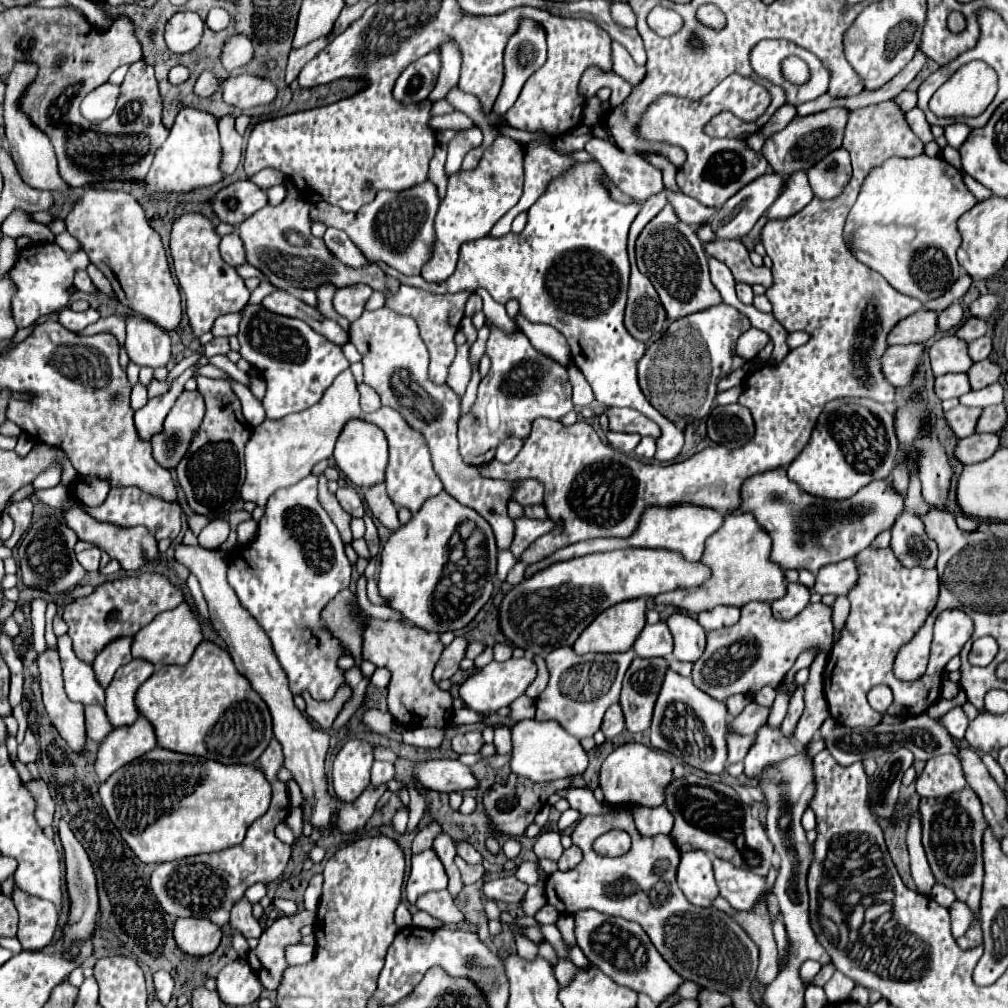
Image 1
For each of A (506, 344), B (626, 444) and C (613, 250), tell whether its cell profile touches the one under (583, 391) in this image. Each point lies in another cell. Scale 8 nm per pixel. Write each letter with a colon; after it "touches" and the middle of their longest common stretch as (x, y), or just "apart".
A: touches (570, 387)
B: apart
C: touches (585, 380)

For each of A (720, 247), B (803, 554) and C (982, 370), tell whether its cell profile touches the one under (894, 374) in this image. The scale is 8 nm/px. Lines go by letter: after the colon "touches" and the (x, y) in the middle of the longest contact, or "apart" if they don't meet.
A: apart
B: apart
C: apart

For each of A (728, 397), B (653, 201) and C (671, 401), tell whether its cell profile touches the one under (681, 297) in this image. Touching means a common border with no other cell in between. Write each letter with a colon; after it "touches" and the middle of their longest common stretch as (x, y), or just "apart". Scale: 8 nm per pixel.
A: apart
B: touches (652, 218)
C: touches (697, 311)

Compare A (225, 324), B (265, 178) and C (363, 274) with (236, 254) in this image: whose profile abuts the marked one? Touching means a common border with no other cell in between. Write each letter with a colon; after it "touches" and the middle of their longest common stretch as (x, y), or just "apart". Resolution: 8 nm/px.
A: apart
B: apart
C: touches (242, 243)

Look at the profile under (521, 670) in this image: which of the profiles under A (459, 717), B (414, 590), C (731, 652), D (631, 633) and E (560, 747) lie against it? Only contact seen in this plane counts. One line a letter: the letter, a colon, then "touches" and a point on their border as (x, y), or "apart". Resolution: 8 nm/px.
A: touches (474, 710)
B: apart
C: apart
D: apart
E: apart

